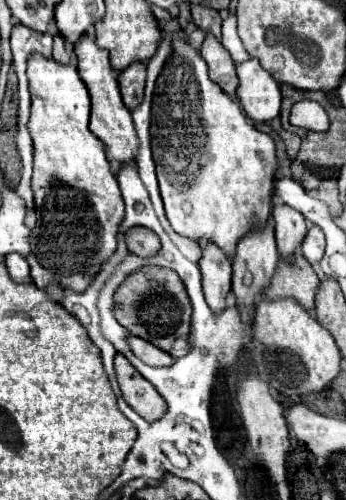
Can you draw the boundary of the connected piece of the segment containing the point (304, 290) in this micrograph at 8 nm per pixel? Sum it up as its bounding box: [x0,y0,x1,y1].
[265,256,319,312]

